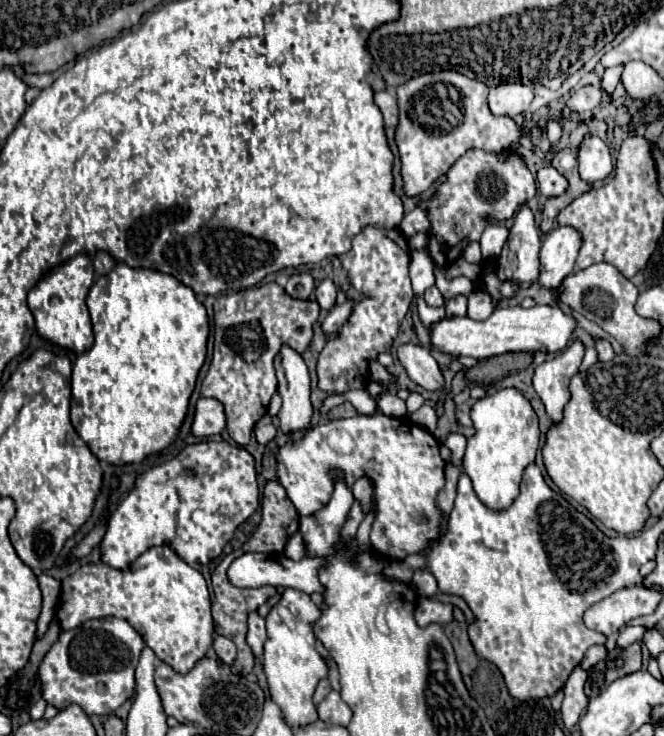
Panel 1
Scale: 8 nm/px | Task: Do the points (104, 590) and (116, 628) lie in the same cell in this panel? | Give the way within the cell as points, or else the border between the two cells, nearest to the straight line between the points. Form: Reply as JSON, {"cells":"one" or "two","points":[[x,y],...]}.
{"cells":"two","points":[[62,631],[77,628],[77,626],[87,622],[87,620],[108,617],[122,618],[135,628],[146,645]]}

